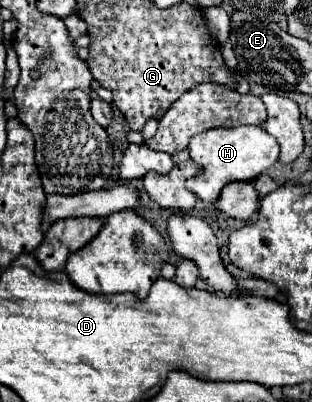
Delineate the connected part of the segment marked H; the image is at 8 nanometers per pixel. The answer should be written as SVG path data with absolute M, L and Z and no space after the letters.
M258 125L230 127L230 129L210 129L200 135L194 135L188 143L190 159L204 167L204 171L188 179L188 189L206 203L214 203L224 185L232 181L254 181L278 159L278 143L272 135Z

